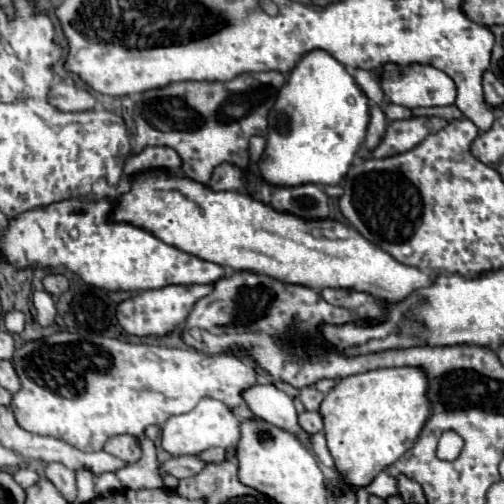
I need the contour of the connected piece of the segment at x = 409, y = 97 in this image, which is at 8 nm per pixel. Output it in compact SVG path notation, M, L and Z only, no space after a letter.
M386 65L380 85L392 103L408 107L408 109L454 105L454 99L456 99L454 81L444 71L430 65L410 65L410 67L398 67L398 69L394 69L394 65Z

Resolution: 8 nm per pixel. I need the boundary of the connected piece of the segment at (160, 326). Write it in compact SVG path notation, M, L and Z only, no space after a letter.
M168 285L162 289L142 291L140 295L124 301L118 305L118 321L130 335L166 335L170 333L178 323L184 323L188 313L192 311L194 303L208 295L212 291L212 285Z

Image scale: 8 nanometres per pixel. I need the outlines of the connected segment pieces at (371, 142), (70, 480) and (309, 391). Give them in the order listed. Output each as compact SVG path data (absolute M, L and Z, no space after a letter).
M378 105L370 107L370 123L368 123L368 131L366 131L366 141L364 141L364 149L368 149L368 153L380 143L384 131L386 131L386 115Z
M48 463L44 475L46 475L46 479L50 479L56 485L56 489L70 503L76 499L76 475L74 475L74 471L64 467L62 463Z
M304 387L304 389L300 389L300 399L308 411L318 411L320 403L324 399L324 393L320 393L314 387Z

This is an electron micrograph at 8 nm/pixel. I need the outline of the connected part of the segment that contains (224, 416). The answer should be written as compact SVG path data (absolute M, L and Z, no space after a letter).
M204 397L192 411L174 415L162 425L162 449L168 451L172 457L200 455L202 451L206 451L210 447L228 449L238 443L238 437L240 437L238 425L240 425L240 419L234 417L232 411L224 403Z

